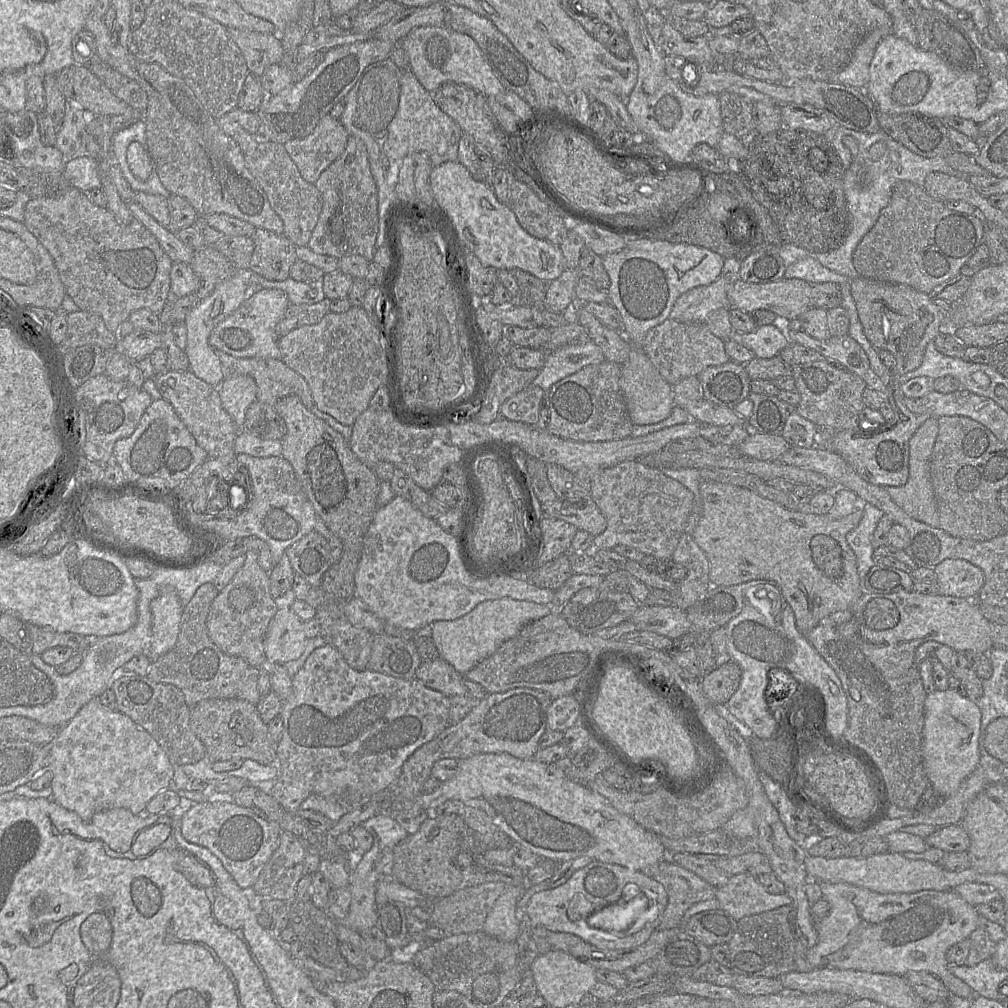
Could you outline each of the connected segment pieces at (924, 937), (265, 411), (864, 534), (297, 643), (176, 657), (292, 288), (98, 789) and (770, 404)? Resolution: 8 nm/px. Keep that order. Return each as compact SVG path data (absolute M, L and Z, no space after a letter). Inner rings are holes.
M819 882L822 898L829 904L826 917L816 923L818 941L807 953L812 969L854 970L877 974L904 976L910 971L924 971L940 979L951 995L972 1000L976 995L962 980L956 978L947 961L947 951L971 935L978 927L979 914L952 890L923 890L915 893L881 894L848 883Z
M255 401L246 410L244 429L264 440L282 440L286 423L274 406Z
M865 502L864 514L858 526L846 535L857 559L858 575L862 584L869 570L877 563L873 556L872 535L883 515L880 509Z
M290 608L278 609L264 638L267 661L285 664L303 654L307 640L303 623Z
M204 583L198 587L184 607L175 646L151 662L146 676L154 682L179 688L190 708L205 699L243 699L257 706L262 698L258 690L260 668L249 665L241 657L225 654L208 635L207 616L218 593L213 583Z
M249 271L249 284L251 279L260 284L262 288L277 288L283 290L290 304L315 304L325 298L323 291L323 277L312 283L299 282L291 277L283 281L271 281L257 273Z
M98 697L91 699L64 726L50 743L48 768L53 774L52 799L60 806L77 813L84 821L101 811L126 808L139 815L159 792L171 788L175 766L158 742L129 716L117 710L108 710Z
M750 392L753 411L747 426L761 434L781 435L787 418L796 413L796 407L780 400L777 396Z

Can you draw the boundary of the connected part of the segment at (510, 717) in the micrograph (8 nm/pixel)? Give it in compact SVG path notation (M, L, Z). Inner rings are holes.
M532 688L489 693L461 721L448 725L405 761L400 777L388 787L393 801L414 800L424 782L431 777L433 765L441 759L463 760L482 753L508 753L519 759L534 758L539 749L539 739L547 730L547 711L551 701L547 693Z

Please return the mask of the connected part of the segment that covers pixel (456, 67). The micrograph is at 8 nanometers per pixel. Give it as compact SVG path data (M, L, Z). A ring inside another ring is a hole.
M420 26L402 38L400 44L408 53L410 69L429 92L446 82L469 86L486 97L498 95L505 90L476 41L466 34L438 26Z

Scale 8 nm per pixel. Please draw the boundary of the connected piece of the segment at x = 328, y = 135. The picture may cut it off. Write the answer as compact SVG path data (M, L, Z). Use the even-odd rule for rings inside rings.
M326 114L309 135L283 145L302 178L315 184L320 174L343 153L348 137L340 120Z

